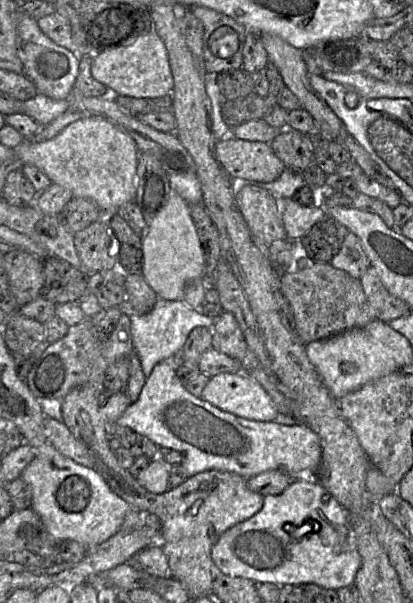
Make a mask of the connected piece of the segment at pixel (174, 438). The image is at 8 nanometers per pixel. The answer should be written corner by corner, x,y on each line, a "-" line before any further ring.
163,361
155,365
150,376
146,379
138,399
127,407
125,412
122,414
122,416
117,420
115,424
132,429
140,437
149,438
159,447
170,448
178,451
182,455
182,462
180,465
185,470
188,478
201,472
205,472
209,470
218,470
218,471
234,473
248,479
262,472
277,470
289,475
292,478
292,481
303,477
306,477
310,480
317,480
315,476
315,472
321,461
322,449
320,444
320,438
314,431
312,431
309,427
302,424
296,423
293,426
289,426
289,425
286,426
286,425
278,424
274,421
264,422
264,421
248,420
245,418
238,417
232,413
225,412
213,406
209,402
203,400
202,398
195,397
194,395
190,394
177,378
175,373
175,368
171,361

